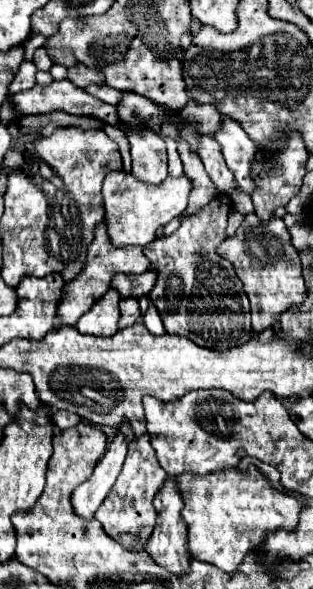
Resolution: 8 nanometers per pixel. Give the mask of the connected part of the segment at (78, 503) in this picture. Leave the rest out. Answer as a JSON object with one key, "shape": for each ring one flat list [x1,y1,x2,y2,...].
{"shape":[[123,420,123,424,117,430,117,436,107,448,107,454,101,458,101,462,97,462,93,476,85,480,81,486,77,486,77,490,73,492,73,508,81,518,91,518,105,500,105,496,109,494,111,486,115,484,121,472,127,454,127,444,133,438,135,434,131,430,131,424]]}

